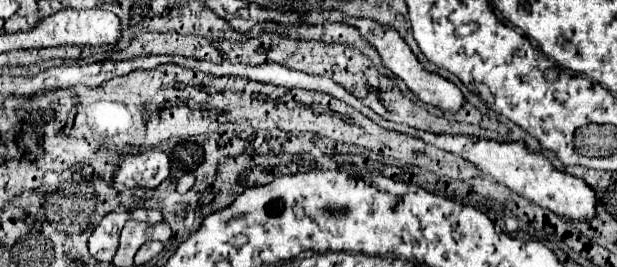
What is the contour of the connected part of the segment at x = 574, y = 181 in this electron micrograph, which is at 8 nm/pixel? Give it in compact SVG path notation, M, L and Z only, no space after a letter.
M305 76L305 78L307 78L307 82L309 80L315 82L313 90L329 92L337 100L351 104L353 108L357 108L359 112L363 112L367 118L375 120L383 128L417 136L417 138L425 140L427 144L433 144L441 150L447 150L451 154L457 154L457 156L473 162L483 174L491 176L495 182L507 186L509 190L513 190L521 196L525 196L527 200L531 200L533 204L537 204L541 208L547 208L547 210L551 210L563 218L573 218L573 220L589 220L589 216L595 214L595 204L597 204L595 192L591 192L591 188L587 188L587 184L583 184L581 178L557 170L545 156L525 150L525 142L497 142L497 140L487 140L487 138L465 136L465 134L433 134L433 132L423 132L423 130L417 130L417 128L411 128L405 124L395 124L395 122L389 122L389 120L377 116L371 108L367 108L363 102L359 102L353 94L349 94L341 84L333 82L331 78L311 78L311 76Z

